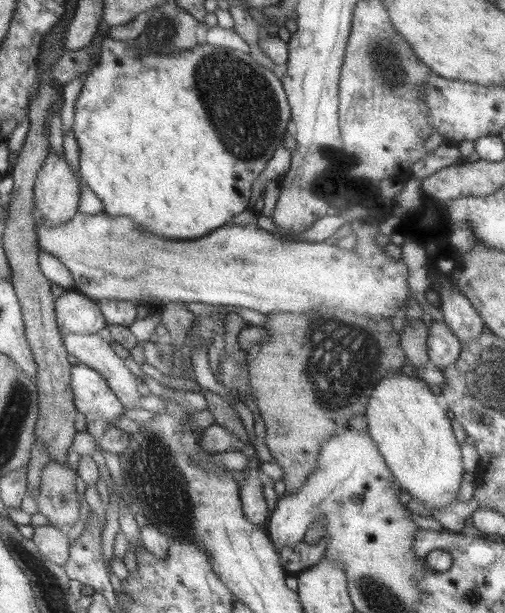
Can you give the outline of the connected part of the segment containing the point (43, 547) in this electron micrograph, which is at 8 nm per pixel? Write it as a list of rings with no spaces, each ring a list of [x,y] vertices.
[[[54,525],[34,526],[32,540],[40,552],[52,562],[63,566],[69,559],[70,540],[66,533]]]

